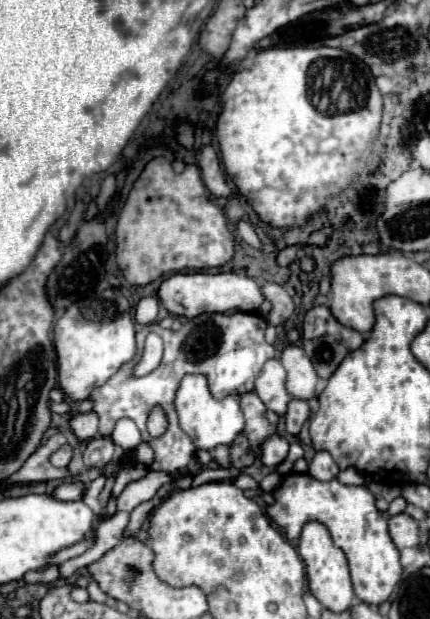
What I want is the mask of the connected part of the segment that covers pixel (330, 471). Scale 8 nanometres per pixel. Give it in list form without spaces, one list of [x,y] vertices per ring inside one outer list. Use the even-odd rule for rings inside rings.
[[[319,451],[309,463],[309,475],[319,481],[331,481],[339,475],[339,467],[327,451]]]

